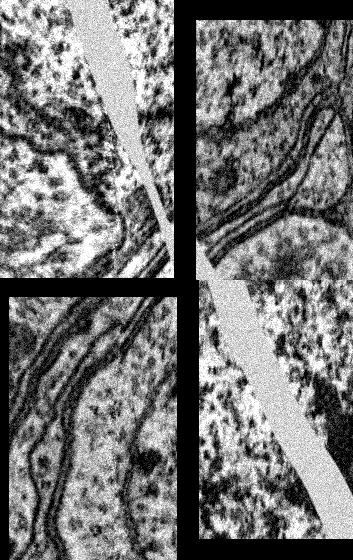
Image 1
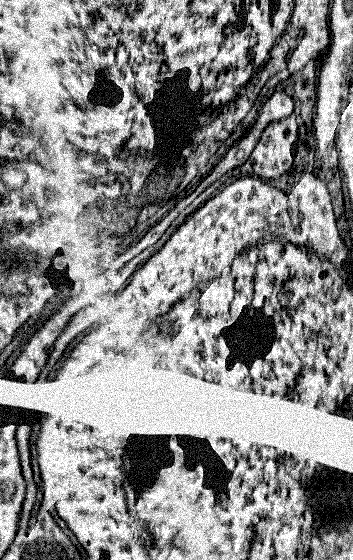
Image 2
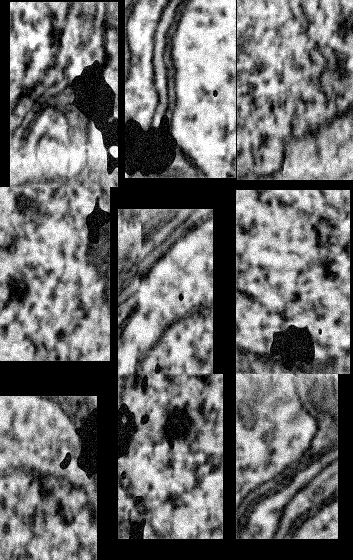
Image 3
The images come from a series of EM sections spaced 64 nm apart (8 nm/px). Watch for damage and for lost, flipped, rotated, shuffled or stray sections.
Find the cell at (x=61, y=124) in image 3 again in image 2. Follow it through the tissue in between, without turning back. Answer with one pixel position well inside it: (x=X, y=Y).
(x=280, y=106)

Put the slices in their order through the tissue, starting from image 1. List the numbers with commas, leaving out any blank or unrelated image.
1, 2, 3

